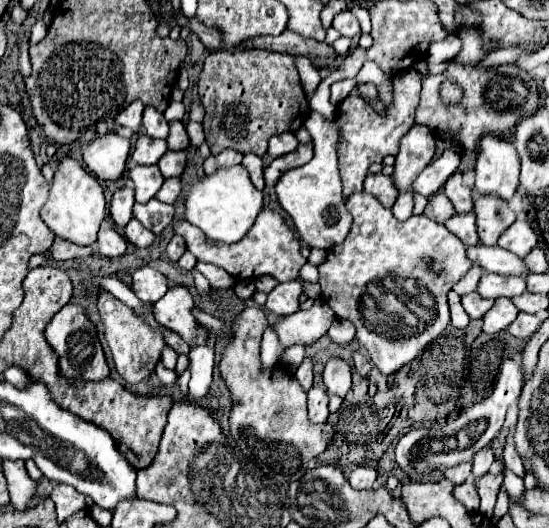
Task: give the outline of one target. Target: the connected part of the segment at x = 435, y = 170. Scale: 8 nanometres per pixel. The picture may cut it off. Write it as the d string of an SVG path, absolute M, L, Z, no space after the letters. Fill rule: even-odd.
M443 151L437 159L433 159L411 183L411 189L419 195L431 197L433 193L439 191L439 187L449 179L449 175L455 173L459 167L461 157L455 155L453 151Z

